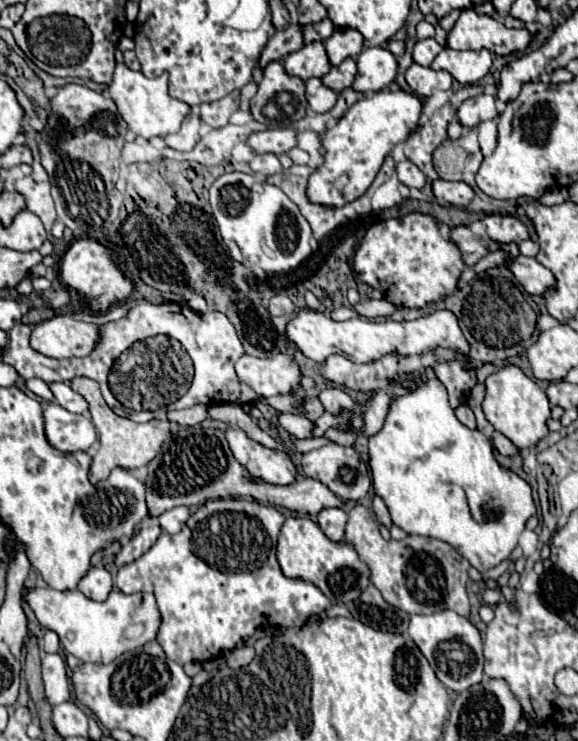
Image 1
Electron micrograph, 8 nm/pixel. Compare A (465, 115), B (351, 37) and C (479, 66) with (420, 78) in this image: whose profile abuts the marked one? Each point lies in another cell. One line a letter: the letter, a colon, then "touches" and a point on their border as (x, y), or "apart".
A: apart
B: apart
C: touches (443, 70)

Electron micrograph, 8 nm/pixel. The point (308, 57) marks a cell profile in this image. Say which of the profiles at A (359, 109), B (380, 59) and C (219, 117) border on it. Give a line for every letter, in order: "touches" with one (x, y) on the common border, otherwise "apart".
A: apart
B: apart
C: apart

